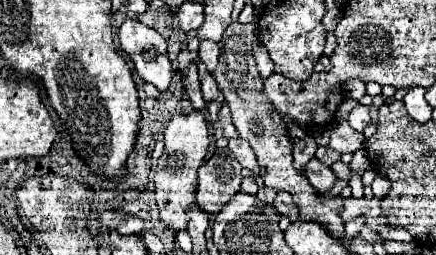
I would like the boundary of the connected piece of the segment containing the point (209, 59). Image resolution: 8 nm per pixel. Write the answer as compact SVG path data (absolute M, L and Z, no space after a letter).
M200 41L200 49L198 49L198 59L206 65L206 69L212 73L214 67L218 65L218 43L216 41Z

